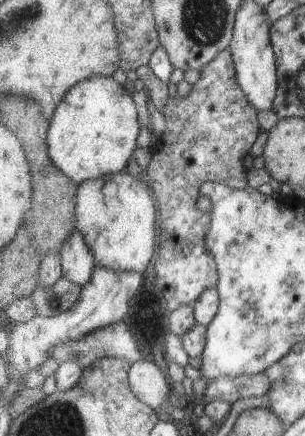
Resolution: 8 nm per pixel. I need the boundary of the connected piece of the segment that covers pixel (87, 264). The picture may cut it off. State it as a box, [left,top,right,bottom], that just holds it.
[59,228,97,287]

